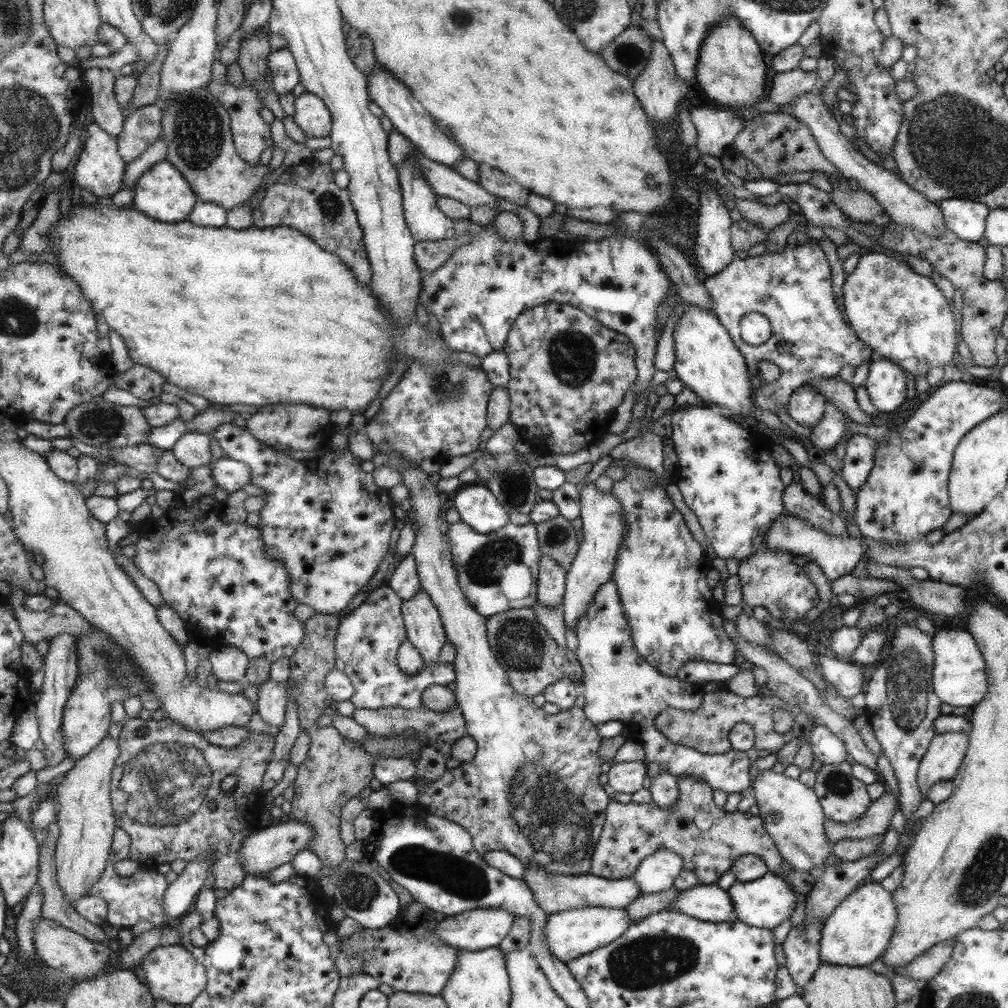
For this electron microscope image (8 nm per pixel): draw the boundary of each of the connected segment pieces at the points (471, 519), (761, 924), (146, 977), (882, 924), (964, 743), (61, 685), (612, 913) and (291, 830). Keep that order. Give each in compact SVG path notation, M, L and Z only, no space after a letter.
M460 486L453 496L453 508L459 513L460 522L483 535L499 531L510 523L501 502L483 486Z
M769 871L761 878L751 880L751 882L735 880L726 891L730 895L734 911L737 912L737 920L751 925L753 928L772 929L777 927L783 919L789 918L789 914L795 906L793 889L789 888L779 876Z
M178 945L157 946L143 956L139 964L142 981L152 994L154 1001L171 1005L189 1006L205 988L206 974L201 962Z
M863 880L824 920L819 944L820 964L866 967L883 957L898 924L894 897L879 882Z
M965 732L937 734L931 740L917 770L918 791L923 799L935 783L954 778L968 747L969 735Z
M61 634L52 639L49 644L49 651L45 656L43 669L45 677L41 697L37 701L37 714L40 720L40 740L45 743L44 758L48 766L61 764L68 757L69 751L65 748L65 738L63 738L64 710L73 693L75 683L79 676L79 657L76 637L72 634Z
M588 906L587 908L564 910L547 916L545 945L551 950L551 957L555 957L566 965L569 961L606 947L611 941L618 939L629 927L629 922L622 908Z
M292 819L285 822L273 821L267 826L260 826L257 831L251 831L249 836L242 840L241 852L238 854L242 868L245 868L245 876L262 876L277 866L290 862L299 851L309 846L313 836L314 829L310 828L310 824Z

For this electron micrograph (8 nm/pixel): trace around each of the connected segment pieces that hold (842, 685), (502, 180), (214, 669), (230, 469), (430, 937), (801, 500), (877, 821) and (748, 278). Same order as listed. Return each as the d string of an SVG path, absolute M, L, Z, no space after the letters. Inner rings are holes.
M825 654L816 657L822 678L837 689L842 696L851 698L865 686L863 681L863 665L851 662L839 662L835 658L829 658Z
M480 162L478 164L478 182L489 194L504 198L513 202L514 205L526 205L526 195L529 189L514 181L512 176L501 172L499 169L491 168Z
M224 645L210 651L208 660L211 663L210 674L216 679L227 682L239 681L247 668L248 656L239 648Z
M221 457L212 460L211 470L215 485L227 494L239 491L245 484L249 484L249 467L243 462Z
M412 900L393 923L378 929L359 929L347 936L341 941L340 952L357 955L363 951L363 973L391 987L393 992L440 995L455 970L458 950L435 938L431 930L437 923L430 908Z
M796 481L782 493L784 513L792 514L808 522L815 529L833 537L847 537L842 515L834 515L817 499L807 495Z
M887 788L887 791L877 800L871 801L867 810L853 822L825 819L822 825L828 844L835 844L844 838L863 840L884 834L894 810L895 801Z
M811 239L805 244L794 247L786 246L774 253L761 253L758 256L747 257L744 260L734 258L719 274L706 277L702 283L711 299L712 312L722 323L723 328L730 335L730 339L739 348L746 361L746 368L750 375L750 387L754 392L754 404L759 410L773 412L776 408L786 408L790 396L803 385L812 384L822 378L832 378L838 374L843 366L857 368L864 362L870 362L874 356L869 348L851 330L839 314L839 308L833 298L831 290L831 274L829 264L819 250L817 239ZM759 313L765 316L771 325L771 334L767 342L759 346L749 346L740 339L740 320L744 314ZM768 360L780 370L777 380L769 384L760 382L758 364Z

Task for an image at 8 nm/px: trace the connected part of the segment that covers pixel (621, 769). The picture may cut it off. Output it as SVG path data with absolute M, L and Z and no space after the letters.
M641 761L615 762L610 765L605 779L615 793L633 794L645 780L645 766Z

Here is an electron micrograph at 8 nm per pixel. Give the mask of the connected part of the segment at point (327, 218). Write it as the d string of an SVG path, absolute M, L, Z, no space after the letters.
M314 158L305 162L305 164L290 166L279 175L272 185L265 188L263 197L259 200L257 206L251 208L252 222L250 226L298 229L299 232L305 233L315 244L318 244L319 248L334 253L335 257L339 257L339 261L343 262L343 265L351 268L358 281L361 281L362 284L369 284L372 278L372 268L370 267L370 258L368 258L365 249L361 225L358 224L357 213L350 203L347 189L335 186L333 174L334 172L330 169L328 163L320 163Z

